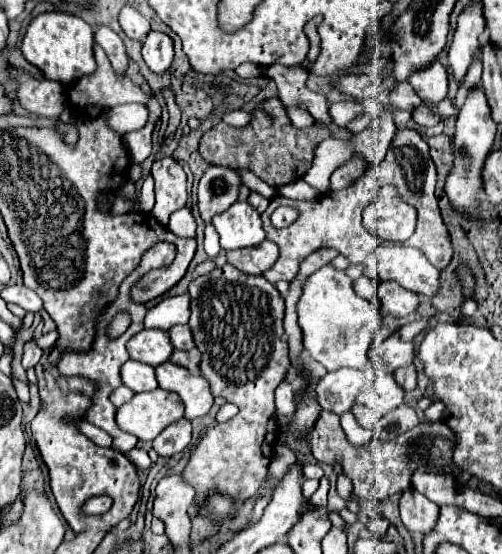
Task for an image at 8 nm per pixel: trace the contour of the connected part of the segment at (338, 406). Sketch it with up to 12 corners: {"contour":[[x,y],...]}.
{"contour":[[328,371],[318,383],[318,403],[334,413],[350,411],[364,387],[364,373]]}

